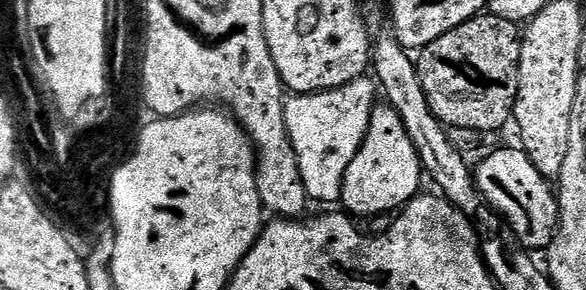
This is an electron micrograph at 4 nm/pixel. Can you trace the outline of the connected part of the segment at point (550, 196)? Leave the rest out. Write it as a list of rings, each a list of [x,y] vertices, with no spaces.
[[[519,147],[494,150],[480,166],[475,166],[474,176],[484,200],[504,218],[517,242],[528,251],[547,249],[559,223],[557,190],[553,182],[530,163],[524,150]]]

